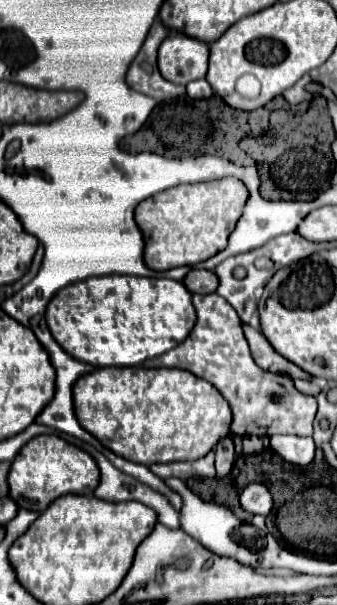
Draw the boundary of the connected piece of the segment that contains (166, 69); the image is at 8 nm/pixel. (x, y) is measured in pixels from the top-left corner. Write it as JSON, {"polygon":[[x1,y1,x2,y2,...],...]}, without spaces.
{"polygon":[[171,32,159,46,161,76,175,84,189,84,205,78,209,62,209,44,183,32]]}

